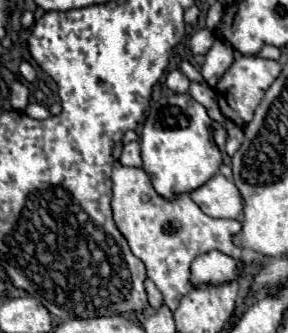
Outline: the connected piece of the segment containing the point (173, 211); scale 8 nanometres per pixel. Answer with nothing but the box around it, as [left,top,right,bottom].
[111,162,241,312]

